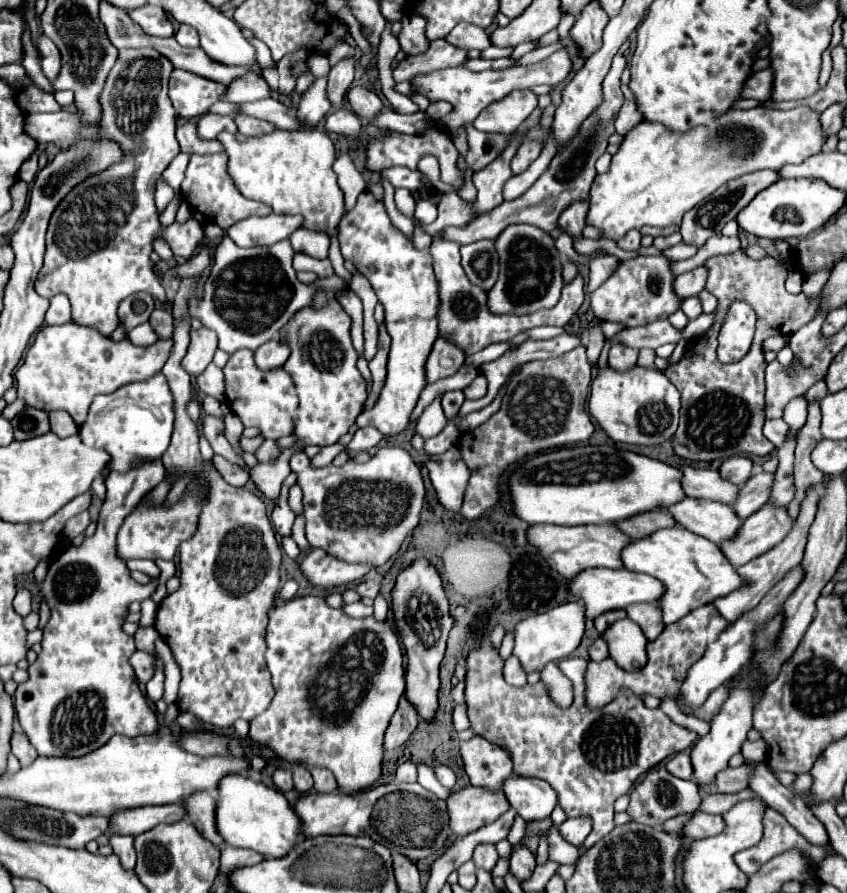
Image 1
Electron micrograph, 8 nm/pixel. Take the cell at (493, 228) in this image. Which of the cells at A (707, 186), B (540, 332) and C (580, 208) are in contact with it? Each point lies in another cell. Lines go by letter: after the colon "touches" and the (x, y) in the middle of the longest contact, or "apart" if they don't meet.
A: touches (590, 185)
B: apart
C: touches (567, 206)

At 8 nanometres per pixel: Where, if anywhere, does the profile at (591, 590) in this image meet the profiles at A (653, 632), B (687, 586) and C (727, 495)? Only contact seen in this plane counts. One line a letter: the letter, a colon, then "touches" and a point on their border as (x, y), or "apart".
A: touches (642, 603)
B: touches (652, 576)
C: apart

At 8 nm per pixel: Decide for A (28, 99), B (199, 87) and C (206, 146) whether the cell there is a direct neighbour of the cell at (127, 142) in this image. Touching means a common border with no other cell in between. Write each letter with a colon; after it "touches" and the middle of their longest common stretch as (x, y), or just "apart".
A: touches (44, 112)
B: touches (169, 96)
C: touches (176, 139)

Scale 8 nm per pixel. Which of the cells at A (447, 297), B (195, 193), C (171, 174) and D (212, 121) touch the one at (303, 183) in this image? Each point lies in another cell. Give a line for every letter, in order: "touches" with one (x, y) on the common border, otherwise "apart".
A: apart
B: touches (239, 188)
C: apart
D: touches (226, 131)

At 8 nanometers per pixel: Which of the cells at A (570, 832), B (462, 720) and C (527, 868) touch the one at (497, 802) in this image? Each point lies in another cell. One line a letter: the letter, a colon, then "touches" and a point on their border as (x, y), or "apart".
A: apart
B: apart
C: apart

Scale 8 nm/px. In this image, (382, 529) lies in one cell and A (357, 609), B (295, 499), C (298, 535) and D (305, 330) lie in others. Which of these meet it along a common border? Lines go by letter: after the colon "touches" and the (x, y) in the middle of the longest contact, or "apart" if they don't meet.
A: apart
B: touches (302, 497)
C: touches (305, 531)
D: touches (291, 458)

